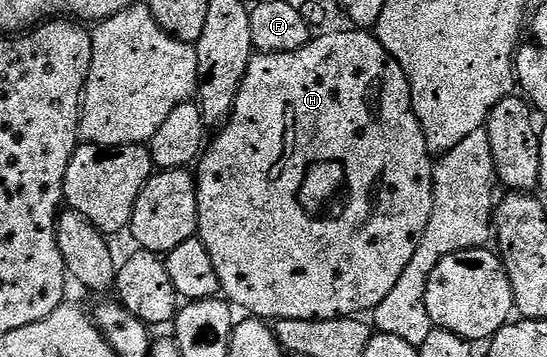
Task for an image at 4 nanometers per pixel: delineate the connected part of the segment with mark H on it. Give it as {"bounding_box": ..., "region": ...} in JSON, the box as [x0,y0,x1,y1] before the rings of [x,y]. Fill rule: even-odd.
{"bounding_box":[194,28,434,320],"region":[[[347,28],[348,30],[336,30],[333,34],[324,34],[313,37],[308,45],[298,48],[294,52],[278,52],[277,54],[253,53],[250,64],[246,68],[246,76],[238,88],[238,96],[234,100],[234,108],[231,116],[223,126],[215,131],[216,139],[207,143],[206,149],[199,159],[198,167],[194,177],[196,179],[196,191],[198,192],[198,228],[197,235],[202,244],[206,244],[206,252],[210,252],[210,260],[214,263],[214,272],[218,272],[220,289],[223,297],[233,307],[241,306],[245,315],[261,320],[330,320],[331,318],[351,318],[363,315],[365,312],[375,310],[390,292],[394,292],[394,284],[406,272],[406,264],[410,264],[414,252],[418,252],[418,244],[422,240],[422,232],[426,232],[426,224],[430,224],[430,212],[434,208],[434,180],[432,179],[432,168],[434,165],[433,155],[426,148],[426,136],[422,132],[422,124],[418,124],[418,116],[412,107],[412,93],[408,77],[404,75],[404,69],[398,64],[398,60],[389,58],[384,45],[378,41],[375,33],[367,29]]]}

